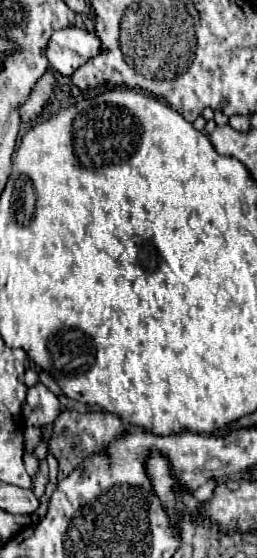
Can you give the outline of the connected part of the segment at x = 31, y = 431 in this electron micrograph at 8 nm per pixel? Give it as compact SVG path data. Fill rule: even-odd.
M29 426L24 429L24 448L27 450L33 450L39 440L41 440L41 428L36 426Z

